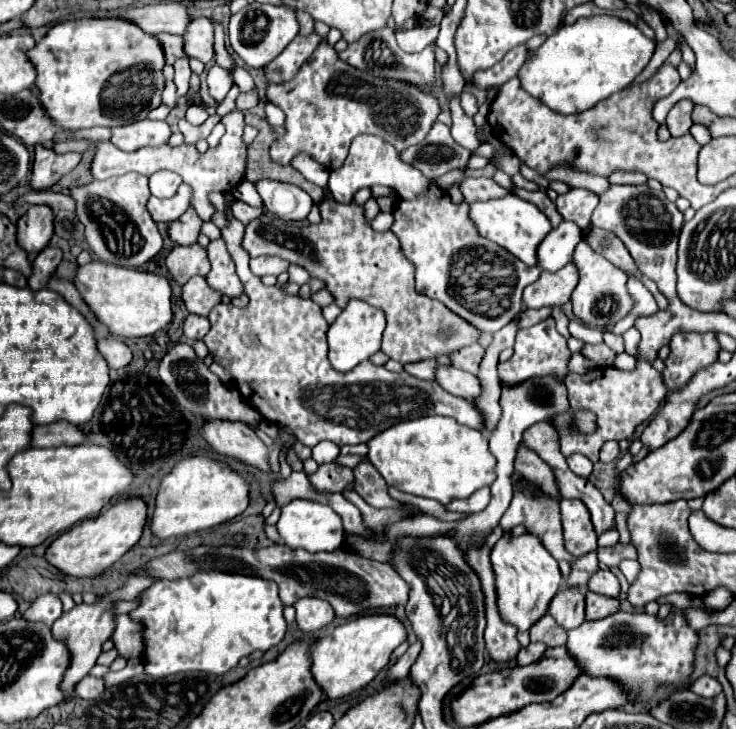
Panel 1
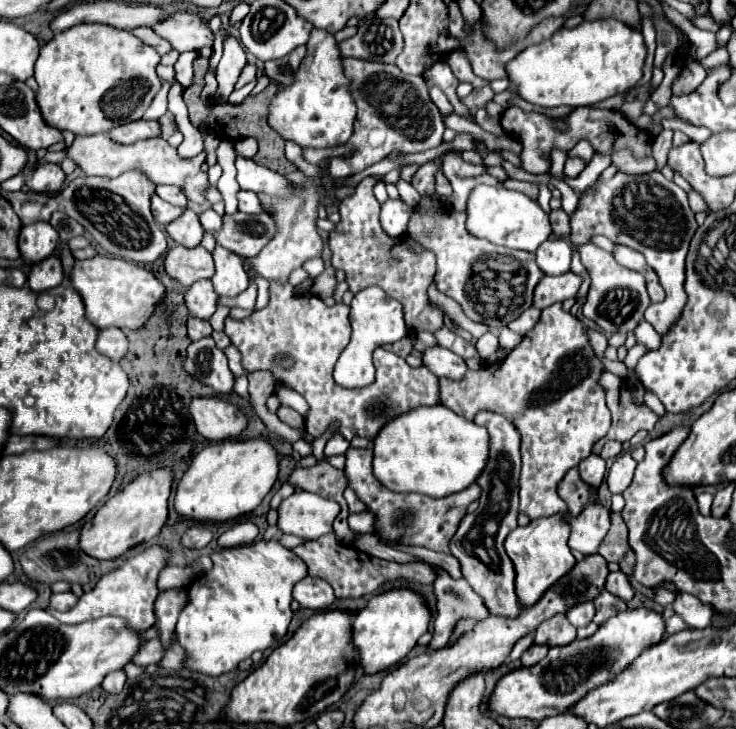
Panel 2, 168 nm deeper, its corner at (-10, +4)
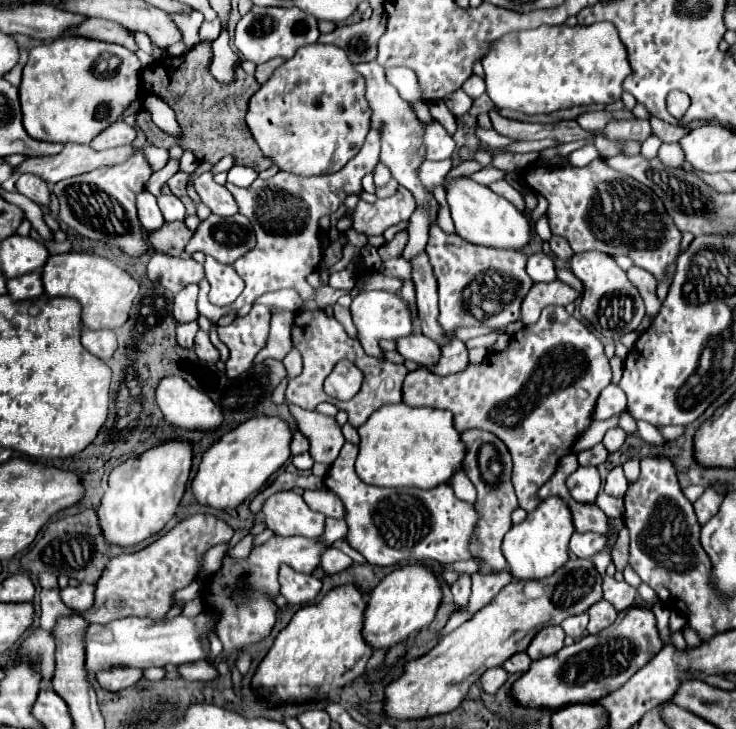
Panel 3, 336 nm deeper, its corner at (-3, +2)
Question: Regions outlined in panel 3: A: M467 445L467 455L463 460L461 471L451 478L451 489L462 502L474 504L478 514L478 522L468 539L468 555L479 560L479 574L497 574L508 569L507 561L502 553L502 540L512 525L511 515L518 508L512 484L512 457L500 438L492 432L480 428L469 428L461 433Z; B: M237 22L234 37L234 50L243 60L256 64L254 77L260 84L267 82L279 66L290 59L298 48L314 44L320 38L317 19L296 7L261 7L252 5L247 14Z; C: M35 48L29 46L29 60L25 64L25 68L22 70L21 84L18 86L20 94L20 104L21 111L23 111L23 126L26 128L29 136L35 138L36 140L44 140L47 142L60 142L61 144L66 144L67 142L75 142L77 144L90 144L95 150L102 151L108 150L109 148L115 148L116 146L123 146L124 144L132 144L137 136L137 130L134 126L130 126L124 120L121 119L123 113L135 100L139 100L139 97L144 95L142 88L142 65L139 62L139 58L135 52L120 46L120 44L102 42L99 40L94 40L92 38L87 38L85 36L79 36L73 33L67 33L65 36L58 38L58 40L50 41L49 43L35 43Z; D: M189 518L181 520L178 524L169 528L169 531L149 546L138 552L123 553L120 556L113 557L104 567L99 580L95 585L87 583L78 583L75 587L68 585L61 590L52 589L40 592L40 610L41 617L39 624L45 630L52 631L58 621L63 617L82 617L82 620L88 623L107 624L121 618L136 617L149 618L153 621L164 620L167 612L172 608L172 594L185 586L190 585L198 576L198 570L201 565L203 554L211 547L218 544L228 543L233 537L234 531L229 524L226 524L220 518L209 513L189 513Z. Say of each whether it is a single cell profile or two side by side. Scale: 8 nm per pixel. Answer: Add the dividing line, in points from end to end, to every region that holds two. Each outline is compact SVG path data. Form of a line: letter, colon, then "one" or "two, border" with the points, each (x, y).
A: two, border (462, 469), (476, 491), (474, 503)
B: two, border (285, 59), (282, 56), (277, 56), (257, 65)
C: two, border (120, 119), (108, 125), (90, 143)
D: two, border (94, 585), (91, 604), (81, 610), (72, 609), (65, 605), (60, 600), (59, 590)

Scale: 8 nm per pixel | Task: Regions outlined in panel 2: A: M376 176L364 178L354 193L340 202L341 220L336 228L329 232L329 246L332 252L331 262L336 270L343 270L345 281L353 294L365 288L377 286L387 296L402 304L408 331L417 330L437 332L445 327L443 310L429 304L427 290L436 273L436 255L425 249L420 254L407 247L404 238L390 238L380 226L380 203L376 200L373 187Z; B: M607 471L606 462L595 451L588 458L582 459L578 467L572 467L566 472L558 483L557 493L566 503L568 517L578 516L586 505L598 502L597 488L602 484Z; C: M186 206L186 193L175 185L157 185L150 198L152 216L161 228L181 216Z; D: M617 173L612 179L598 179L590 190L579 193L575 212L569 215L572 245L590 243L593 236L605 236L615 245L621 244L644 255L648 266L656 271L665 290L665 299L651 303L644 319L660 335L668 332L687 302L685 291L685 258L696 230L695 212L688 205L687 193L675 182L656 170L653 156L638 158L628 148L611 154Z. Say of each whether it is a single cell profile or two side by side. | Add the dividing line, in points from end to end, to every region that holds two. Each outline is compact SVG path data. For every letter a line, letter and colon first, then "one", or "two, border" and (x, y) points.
A: one
B: two, border (578, 467), (579, 477), (596, 489)
C: two, border (155, 194), (163, 200), (183, 209)
D: two, border (655, 170), (639, 174), (626, 173), (621, 170), (617, 171)

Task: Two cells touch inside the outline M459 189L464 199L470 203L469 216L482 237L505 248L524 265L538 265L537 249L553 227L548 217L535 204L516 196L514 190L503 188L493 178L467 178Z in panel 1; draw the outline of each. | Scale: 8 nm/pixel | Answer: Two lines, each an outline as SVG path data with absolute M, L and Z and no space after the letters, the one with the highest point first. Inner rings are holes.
M485 177L467 178L461 183L459 189L468 203L488 201L507 196L507 194L513 194L514 192L514 190L503 188L493 178Z
M514 192L500 198L470 203L469 216L482 237L505 248L528 267L538 265L537 249L548 232L553 230L548 217L535 204L516 196Z

